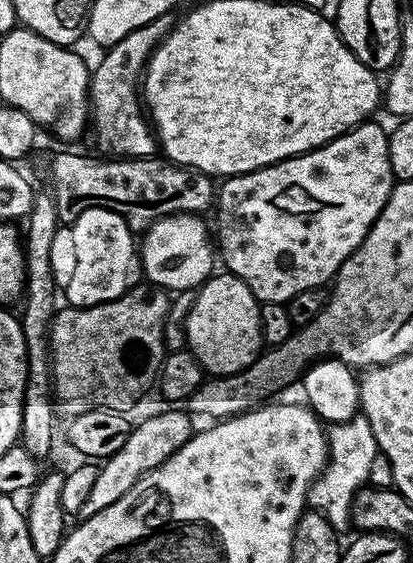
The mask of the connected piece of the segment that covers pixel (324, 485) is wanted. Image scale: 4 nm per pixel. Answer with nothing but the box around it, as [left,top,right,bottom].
[306,415,379,531]

